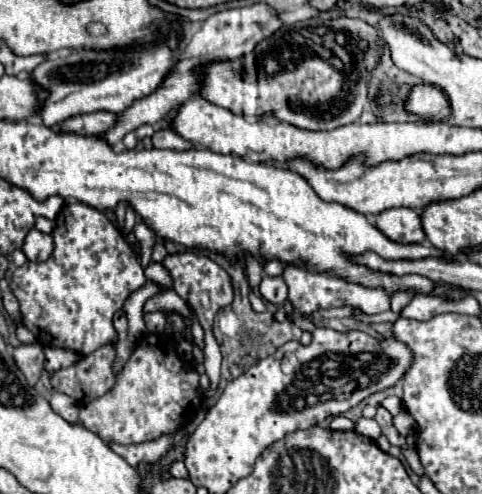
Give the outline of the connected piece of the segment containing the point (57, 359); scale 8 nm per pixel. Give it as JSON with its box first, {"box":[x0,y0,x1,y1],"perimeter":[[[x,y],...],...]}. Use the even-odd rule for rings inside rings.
{"box":[45,348,77,376],"perimeter":[[[45,348],[45,370],[49,372],[49,376],[55,370],[69,368],[75,362],[77,362],[77,354],[73,350],[65,350],[65,348]]]}

